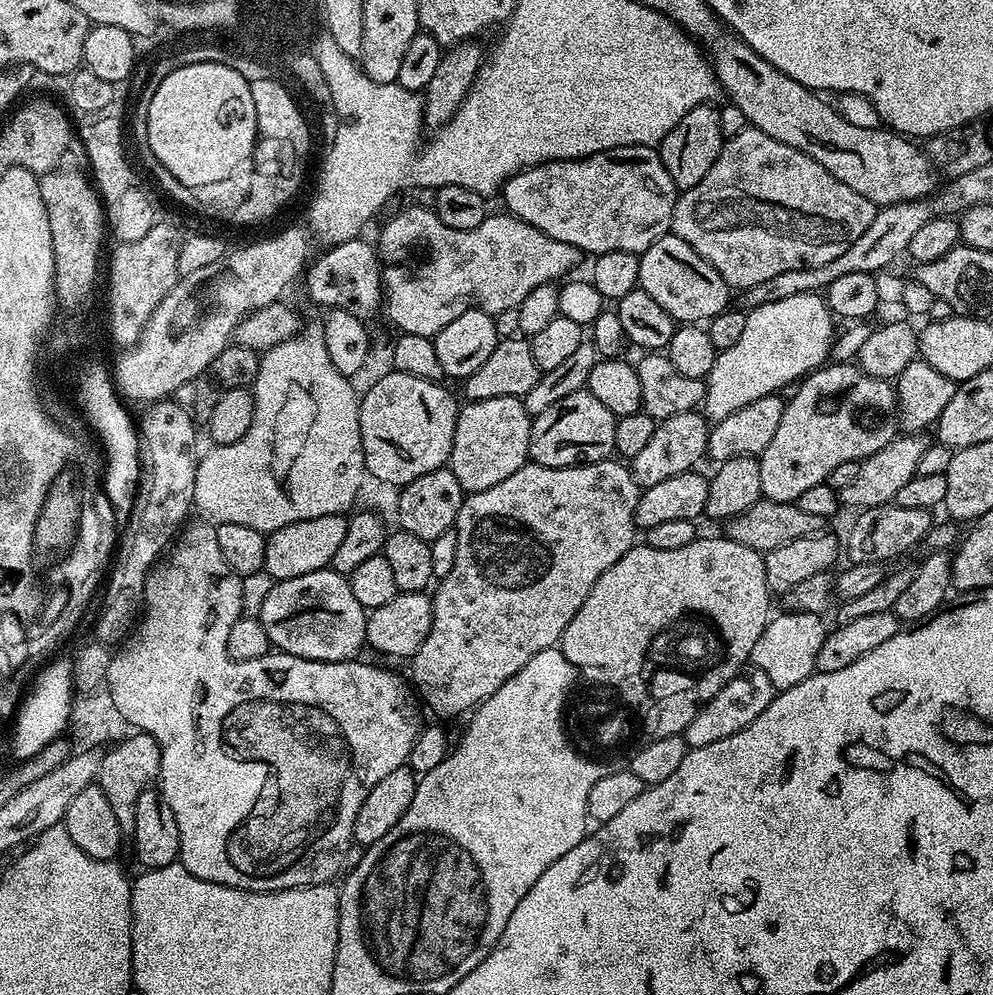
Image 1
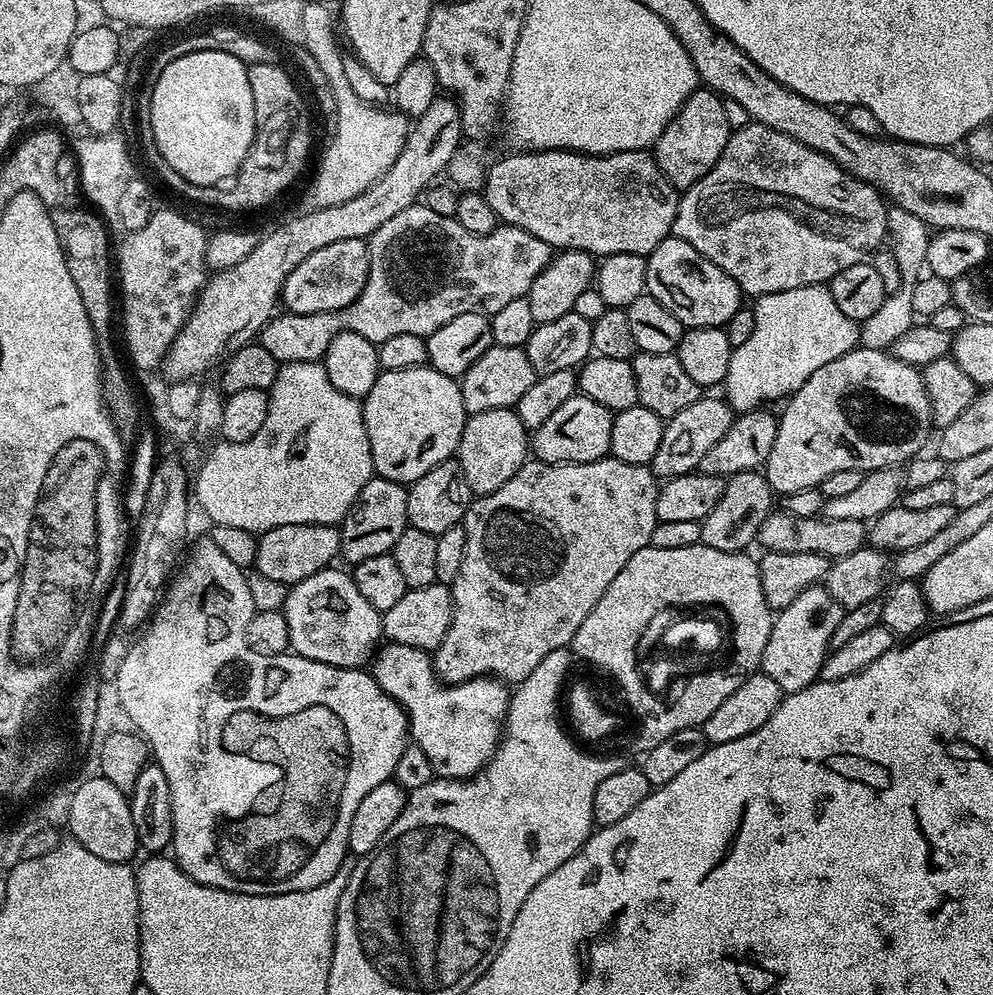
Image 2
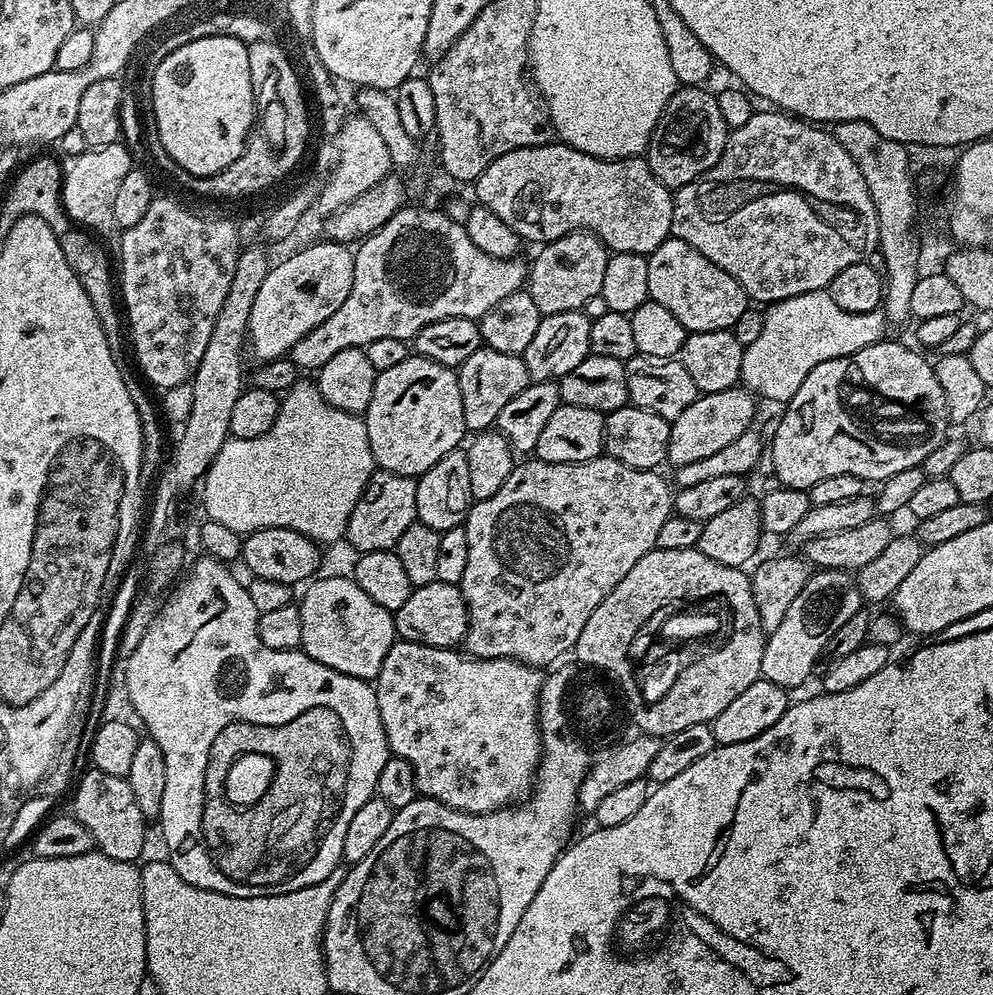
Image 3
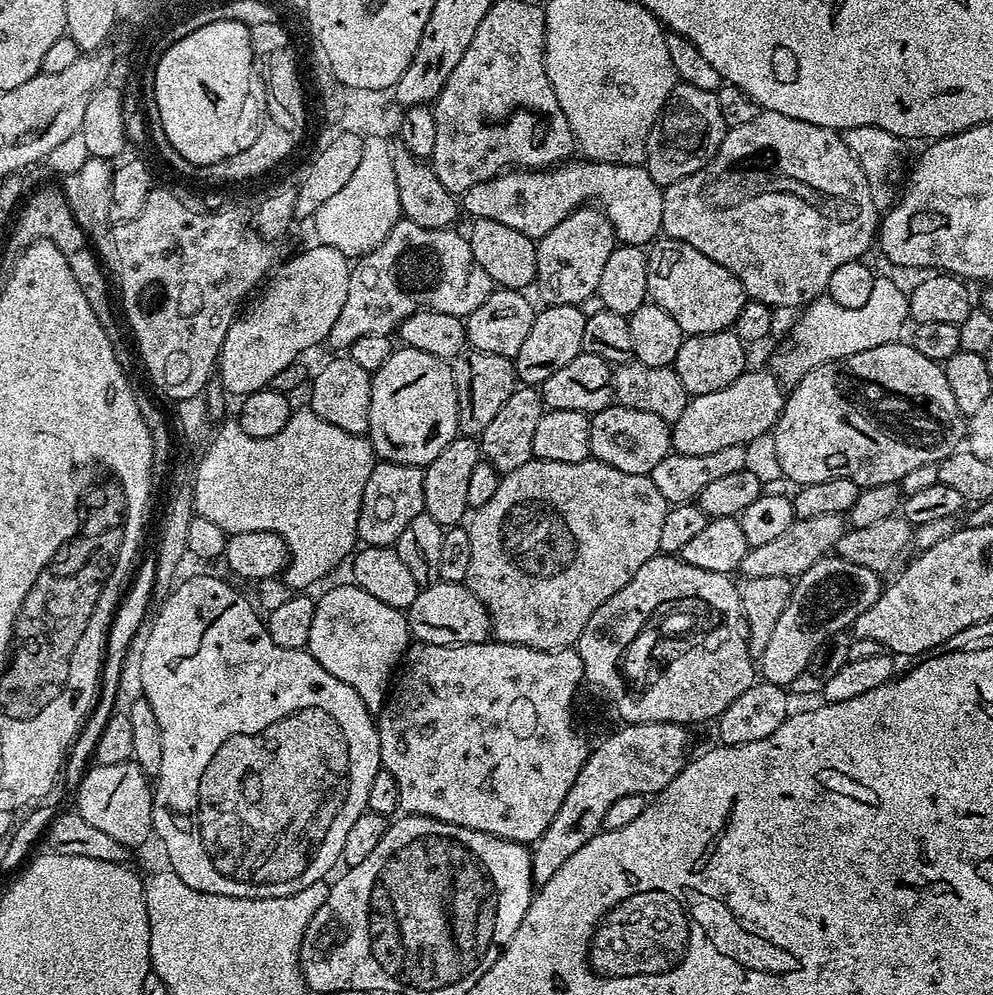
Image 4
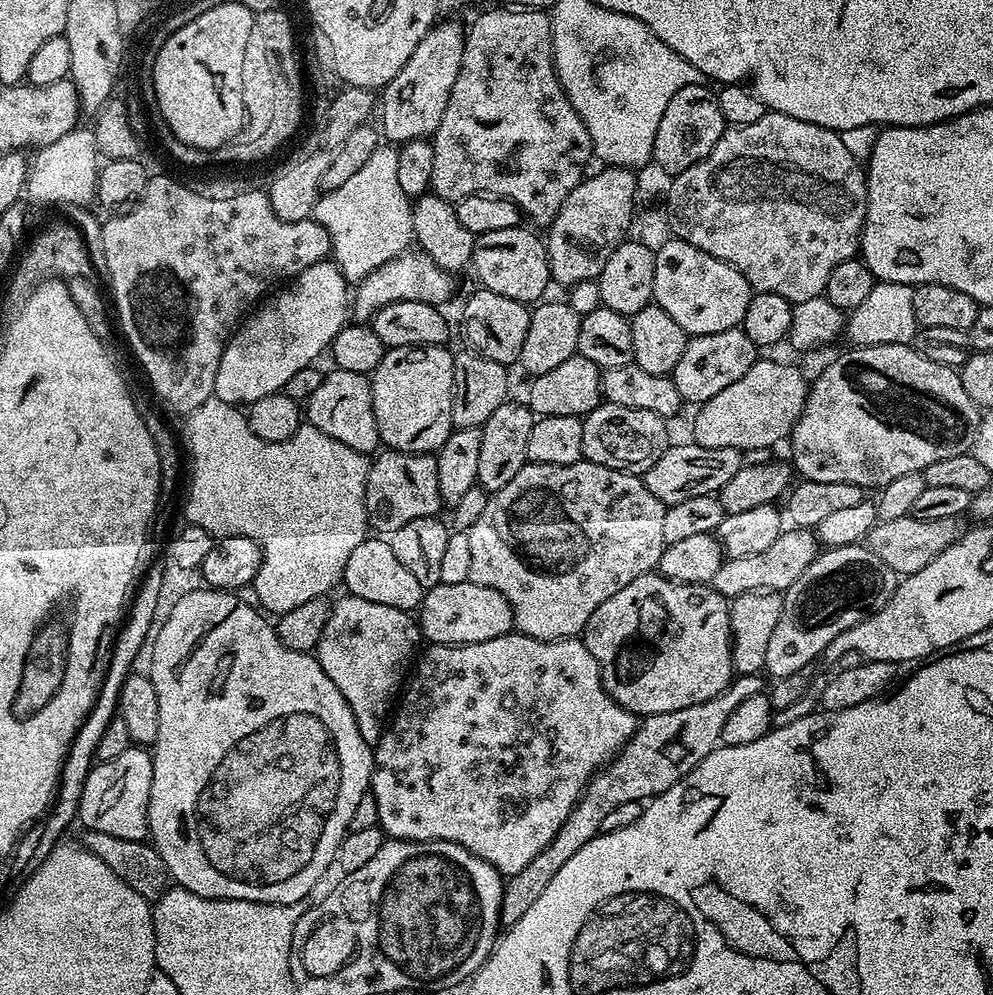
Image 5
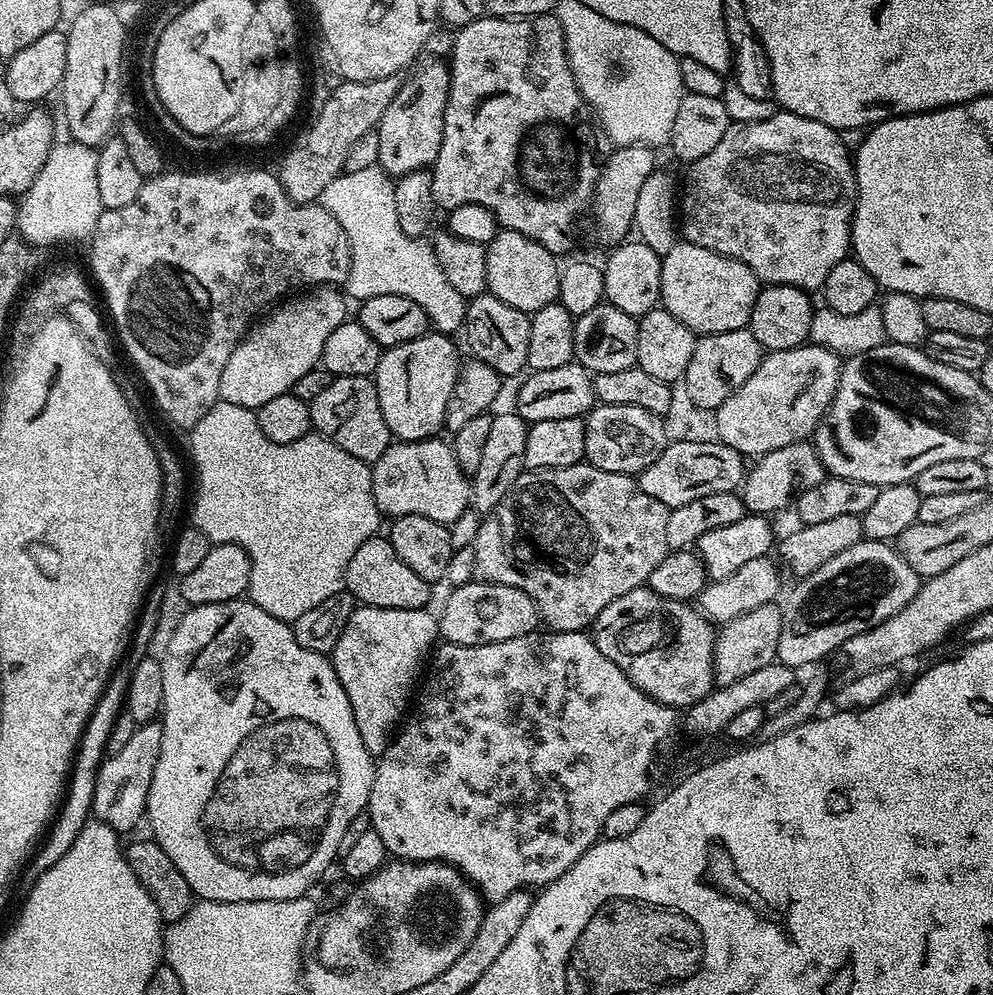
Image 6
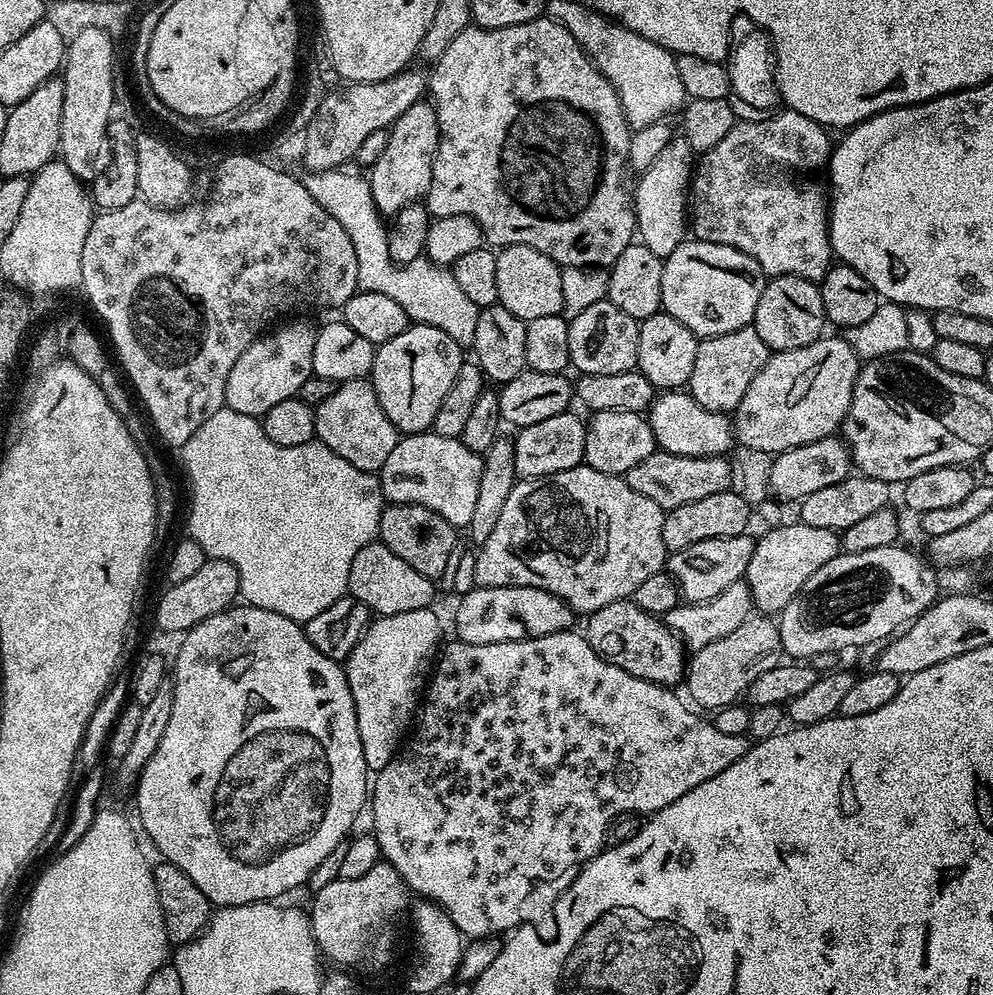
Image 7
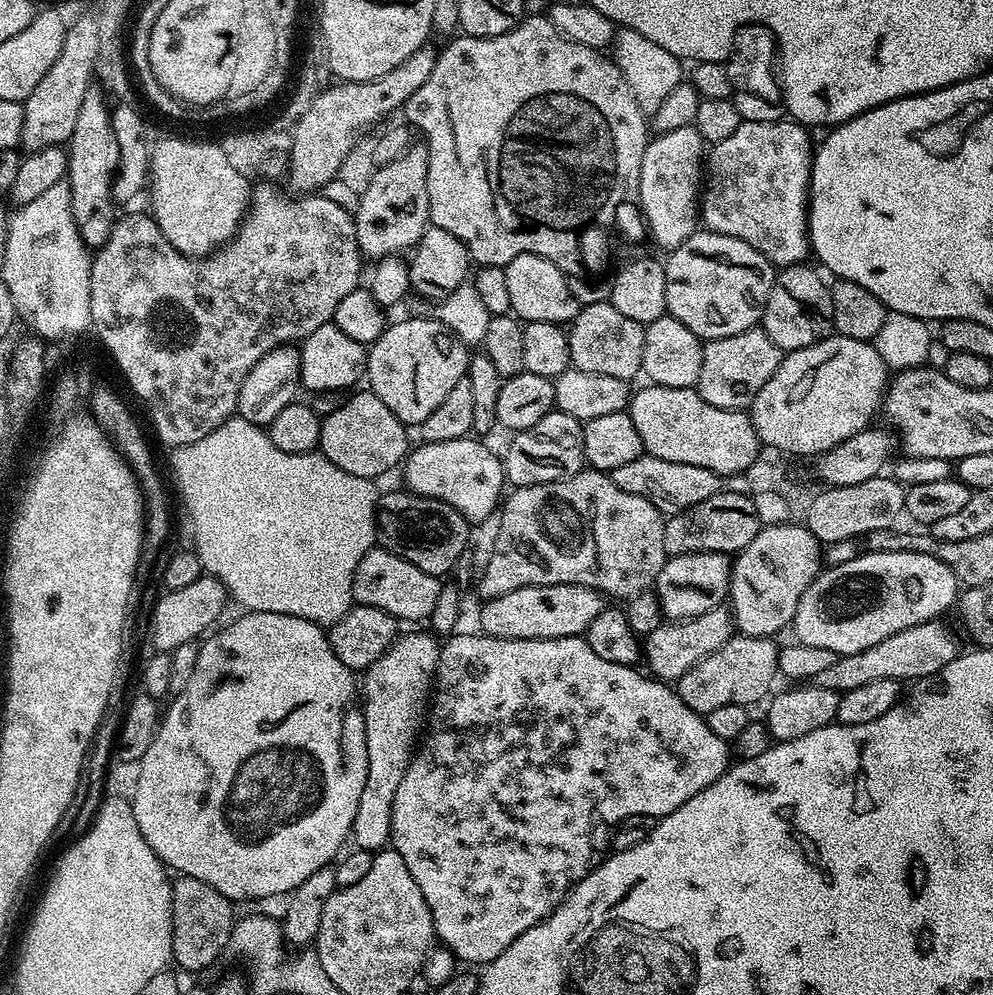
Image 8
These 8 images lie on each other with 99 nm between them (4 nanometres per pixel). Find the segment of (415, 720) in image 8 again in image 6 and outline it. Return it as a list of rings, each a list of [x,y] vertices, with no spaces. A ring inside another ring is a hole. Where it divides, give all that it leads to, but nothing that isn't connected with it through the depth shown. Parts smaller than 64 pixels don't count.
[[[358,606],[350,614],[350,622],[346,622],[330,653],[338,682],[342,682],[346,698],[350,698],[350,710],[354,714],[358,734],[362,734],[362,742],[374,758],[388,749],[398,725],[405,719],[410,697],[437,643],[438,620],[430,613],[428,608],[386,610]]]

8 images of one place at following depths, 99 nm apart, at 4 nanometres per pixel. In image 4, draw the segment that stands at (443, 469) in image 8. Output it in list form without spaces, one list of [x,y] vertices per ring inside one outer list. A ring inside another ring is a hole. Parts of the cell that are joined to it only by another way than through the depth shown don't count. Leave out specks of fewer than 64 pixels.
[[[377,462],[372,466],[370,478],[366,478],[366,490],[362,494],[362,506],[358,514],[357,537],[365,545],[382,548],[395,545],[398,534],[410,526],[413,518],[424,509],[423,478],[424,468],[405,464]]]

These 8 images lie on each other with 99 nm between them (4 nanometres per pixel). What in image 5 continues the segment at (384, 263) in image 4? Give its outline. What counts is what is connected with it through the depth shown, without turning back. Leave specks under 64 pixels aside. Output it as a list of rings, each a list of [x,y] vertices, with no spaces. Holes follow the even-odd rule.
[[[409,250],[378,266],[378,270],[374,270],[355,285],[354,295],[350,300],[350,312],[357,321],[368,322],[378,310],[399,300],[417,300],[444,306],[452,296],[452,280],[454,280],[453,273],[440,268],[434,258],[423,250]]]

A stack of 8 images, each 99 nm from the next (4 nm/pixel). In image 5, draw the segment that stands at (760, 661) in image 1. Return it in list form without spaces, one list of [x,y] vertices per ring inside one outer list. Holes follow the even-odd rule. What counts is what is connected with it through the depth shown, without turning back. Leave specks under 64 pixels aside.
[[[863,543],[847,544],[841,548],[829,548],[821,551],[814,562],[783,593],[784,613],[774,626],[774,634],[770,637],[770,646],[766,646],[766,662],[764,663],[767,675],[779,678],[786,674],[794,674],[798,670],[809,667],[813,662],[819,661],[828,649],[832,648],[834,638],[846,630],[850,630],[858,622],[862,622],[873,612],[881,612],[890,602],[898,583],[896,572],[878,558]]]

